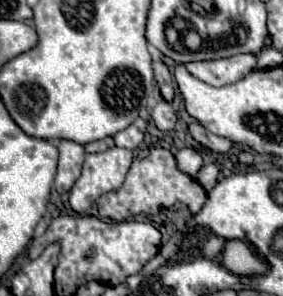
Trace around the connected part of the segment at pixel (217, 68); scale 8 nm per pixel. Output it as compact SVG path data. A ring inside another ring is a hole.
M233 55L227 59L211 59L211 61L191 61L185 63L187 71L205 81L213 87L223 87L227 83L233 83L235 79L241 79L249 71L255 69L255 57L253 55Z

